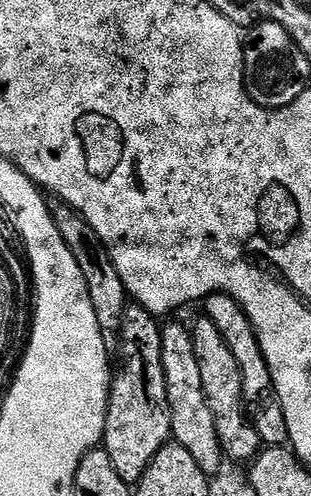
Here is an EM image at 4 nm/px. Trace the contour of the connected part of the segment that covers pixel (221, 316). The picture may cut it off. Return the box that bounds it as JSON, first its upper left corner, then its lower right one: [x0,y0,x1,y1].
[203,295,288,447]

